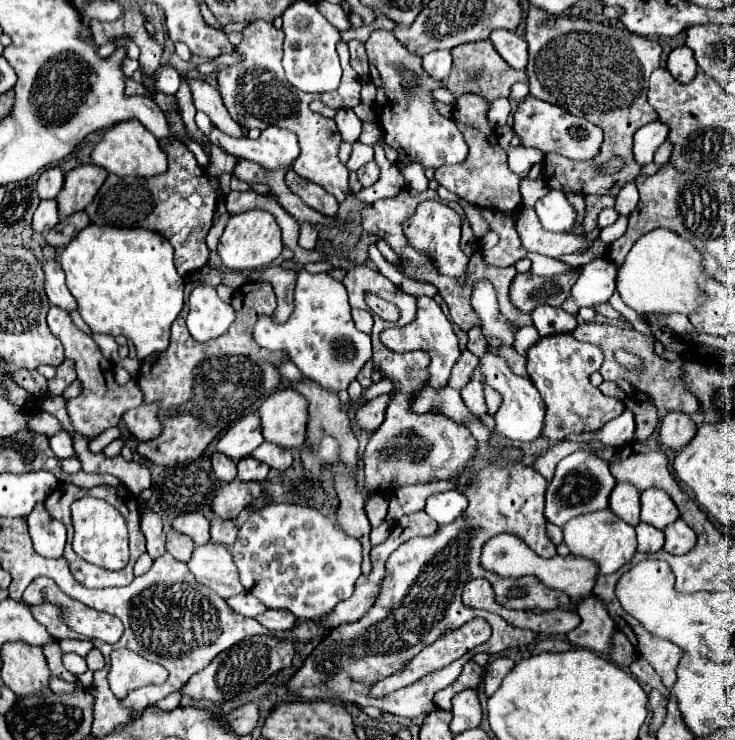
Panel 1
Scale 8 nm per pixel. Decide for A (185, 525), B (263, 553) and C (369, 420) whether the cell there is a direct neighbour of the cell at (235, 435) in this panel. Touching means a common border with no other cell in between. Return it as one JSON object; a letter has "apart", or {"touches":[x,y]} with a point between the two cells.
{"A":"apart","B":"apart","C":"apart"}

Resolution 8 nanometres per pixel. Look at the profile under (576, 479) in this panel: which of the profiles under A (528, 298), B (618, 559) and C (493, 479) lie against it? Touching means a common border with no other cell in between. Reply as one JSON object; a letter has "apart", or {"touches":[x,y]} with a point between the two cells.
{"A":"apart","B":{"touches":[585,513]},"C":{"touches":[544,504]}}

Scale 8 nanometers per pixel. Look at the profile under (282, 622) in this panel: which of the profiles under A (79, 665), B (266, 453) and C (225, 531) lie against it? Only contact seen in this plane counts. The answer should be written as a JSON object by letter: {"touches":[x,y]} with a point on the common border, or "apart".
{"A":"apart","B":"apart","C":"apart"}

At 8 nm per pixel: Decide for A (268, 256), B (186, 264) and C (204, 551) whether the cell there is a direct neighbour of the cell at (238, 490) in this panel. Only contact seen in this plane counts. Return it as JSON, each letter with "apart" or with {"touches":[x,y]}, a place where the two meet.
{"A":"apart","B":"apart","C":"apart"}

